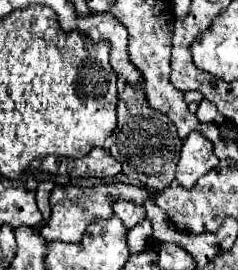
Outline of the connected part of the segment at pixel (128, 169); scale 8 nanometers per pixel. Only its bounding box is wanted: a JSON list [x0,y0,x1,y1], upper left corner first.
[109,85,183,189]

